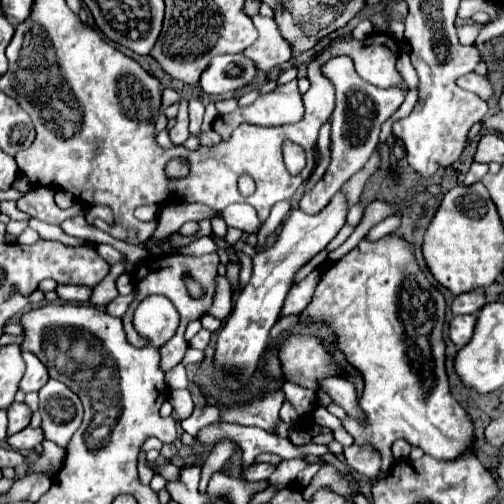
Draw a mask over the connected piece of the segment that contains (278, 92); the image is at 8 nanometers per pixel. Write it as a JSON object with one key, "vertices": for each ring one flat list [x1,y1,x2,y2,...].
{"vertices":[[291,80,289,84,275,88,265,96,259,96,251,106,237,108,231,114,215,118,213,130,221,134,223,140,229,140,231,132,243,122,257,126,285,126,299,122,303,114,303,96,299,94,297,80]]}

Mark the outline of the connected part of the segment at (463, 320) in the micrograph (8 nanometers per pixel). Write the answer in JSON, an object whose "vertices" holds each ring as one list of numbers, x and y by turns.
{"vertices":[[455,316,451,322,449,322,449,338,451,342,461,348,465,346,465,342,469,342,471,334,473,334,473,326,475,326,475,316]]}

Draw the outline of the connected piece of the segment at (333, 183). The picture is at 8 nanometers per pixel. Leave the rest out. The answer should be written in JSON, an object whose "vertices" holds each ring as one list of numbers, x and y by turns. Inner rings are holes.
{"vertices":[[333,84,335,86,335,110,331,114,331,164,323,176,315,184,315,188,305,194,299,202,299,208,305,214,317,214,323,210,331,198,341,190,341,186,355,174,359,172,373,150,379,144,379,130,381,124,403,104,405,92,397,88,375,88,371,84]]}

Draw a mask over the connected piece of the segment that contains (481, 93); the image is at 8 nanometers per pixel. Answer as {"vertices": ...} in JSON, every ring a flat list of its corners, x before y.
{"vertices":[[467,74,467,76,461,76,457,80,457,86,463,88,463,90,470,90,475,92,479,98,483,100,489,100,493,96,493,86,491,82,485,78,485,76,477,76,477,74]]}

